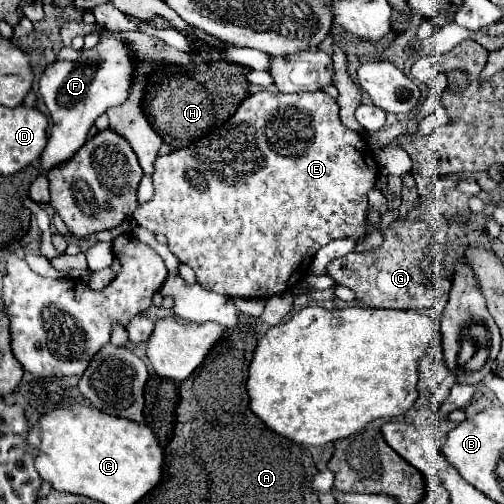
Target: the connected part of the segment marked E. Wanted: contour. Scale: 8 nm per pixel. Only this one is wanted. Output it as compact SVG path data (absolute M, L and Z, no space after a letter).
M257 91L257 93L249 93L239 103L237 111L225 123L213 127L205 137L199 137L189 147L183 147L183 149L177 149L169 155L157 157L155 173L153 173L153 187L155 187L153 199L145 205L139 205L133 211L133 219L137 221L137 225L141 225L153 233L163 233L169 241L171 253L179 261L191 265L197 275L197 281L205 281L205 285L209 285L209 289L213 289L215 293L221 293L227 297L245 297L245 299L273 297L277 293L289 291L293 285L303 281L303 277L309 271L311 259L323 245L327 245L333 239L351 239L351 237L361 237L361 233L365 233L367 193L373 189L377 173L379 173L379 165L375 161L371 147L359 133L341 125L339 109L337 109L337 103L333 97L329 97L323 91L295 93L295 95Z

